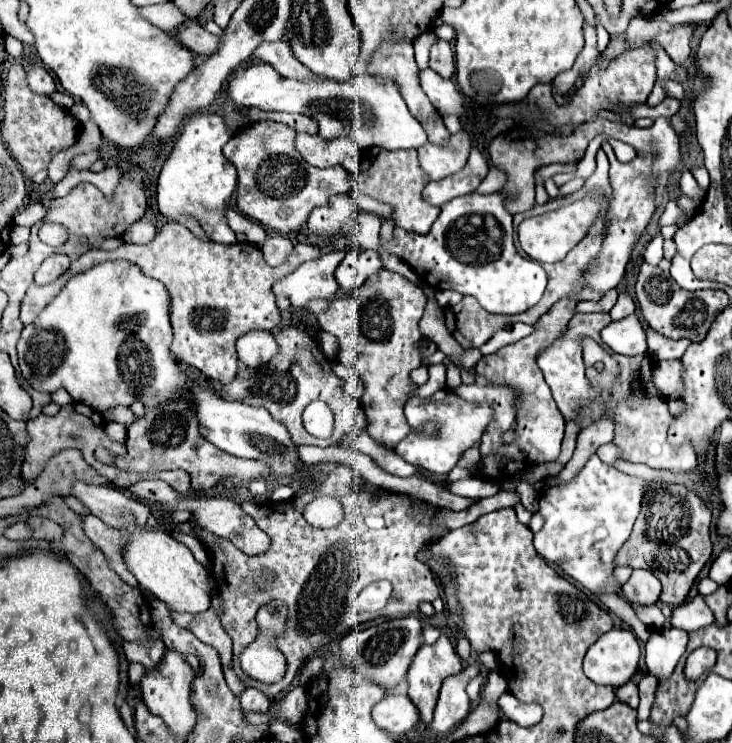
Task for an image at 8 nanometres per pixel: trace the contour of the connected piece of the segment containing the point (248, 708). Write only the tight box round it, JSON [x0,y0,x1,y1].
[240,687,270,713]

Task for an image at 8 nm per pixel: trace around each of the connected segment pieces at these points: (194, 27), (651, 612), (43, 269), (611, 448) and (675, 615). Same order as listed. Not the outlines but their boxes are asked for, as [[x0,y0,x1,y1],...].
[[176,21,220,57],[638,605,666,629],[34,255,70,285],[598,443,618,465],[670,595,714,631]]

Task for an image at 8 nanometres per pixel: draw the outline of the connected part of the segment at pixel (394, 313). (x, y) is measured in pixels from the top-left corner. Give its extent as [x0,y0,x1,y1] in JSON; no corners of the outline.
[318,269,426,449]

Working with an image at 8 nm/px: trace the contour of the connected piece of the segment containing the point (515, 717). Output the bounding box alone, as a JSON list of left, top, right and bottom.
[498,697,542,727]

